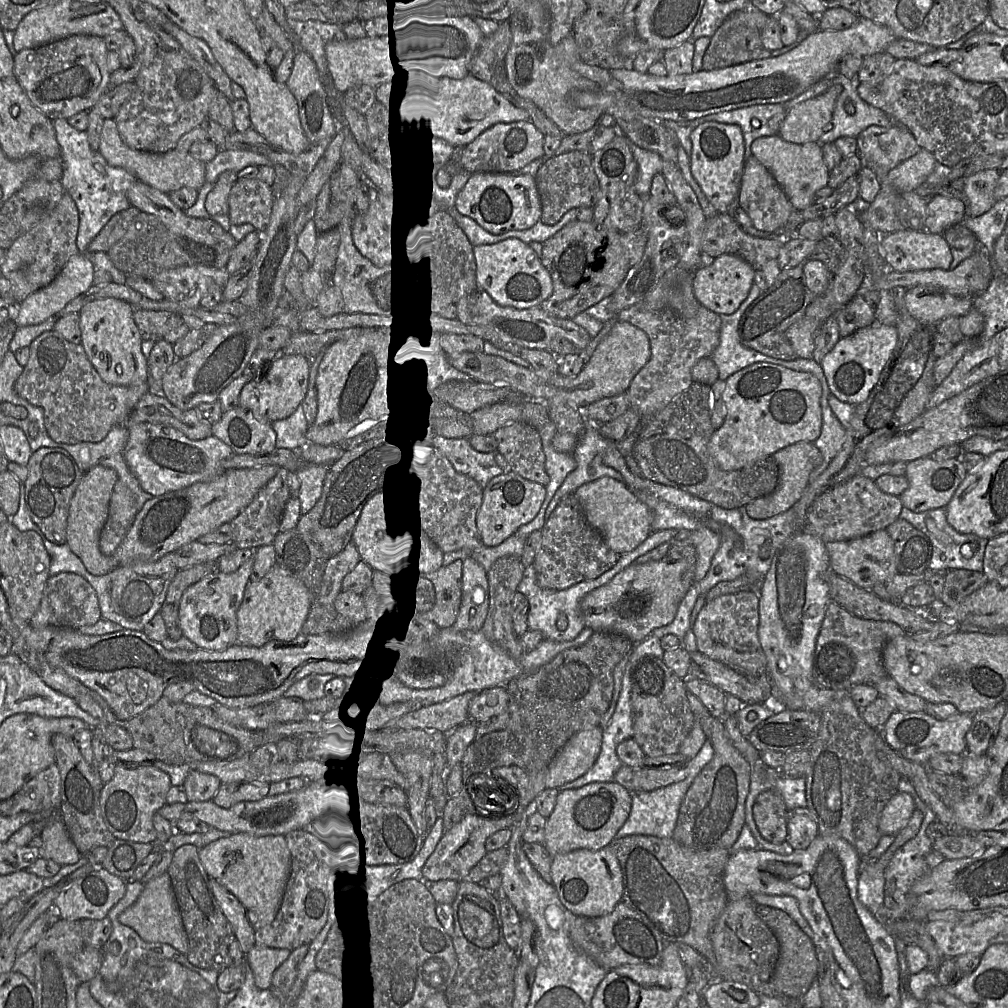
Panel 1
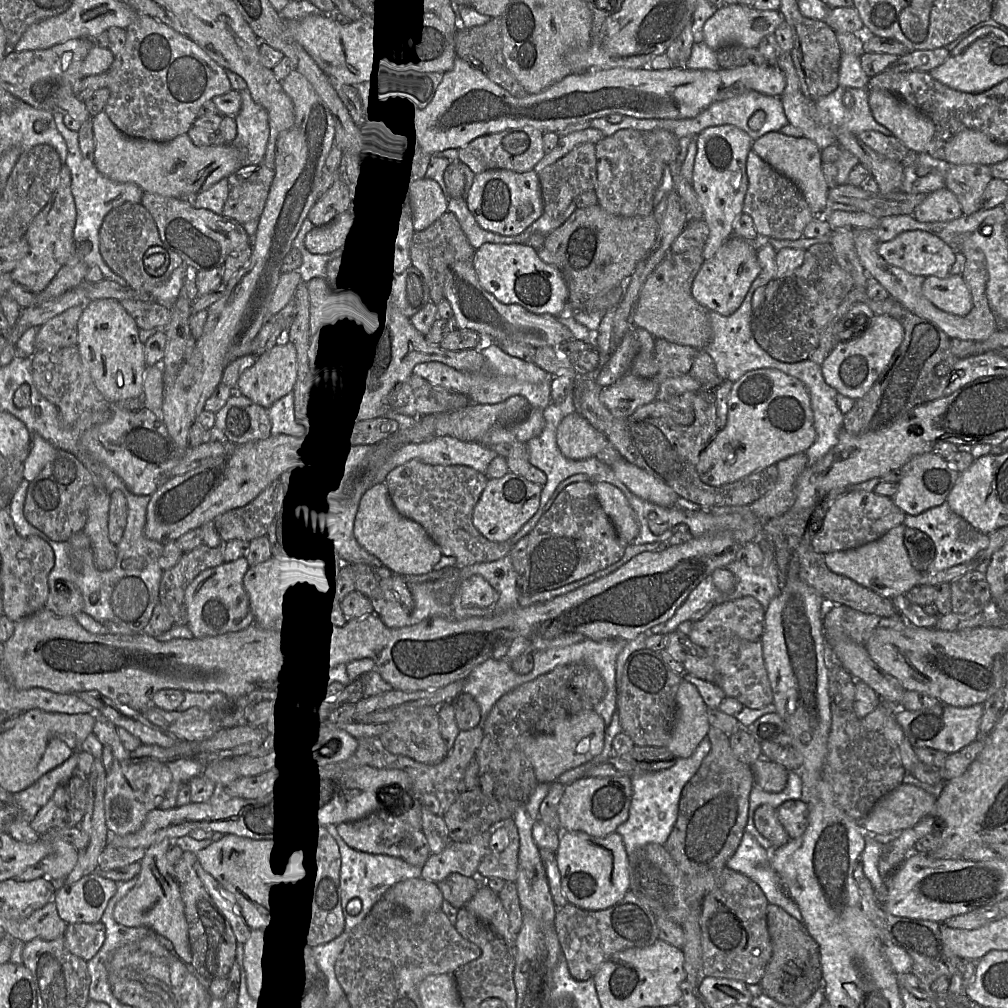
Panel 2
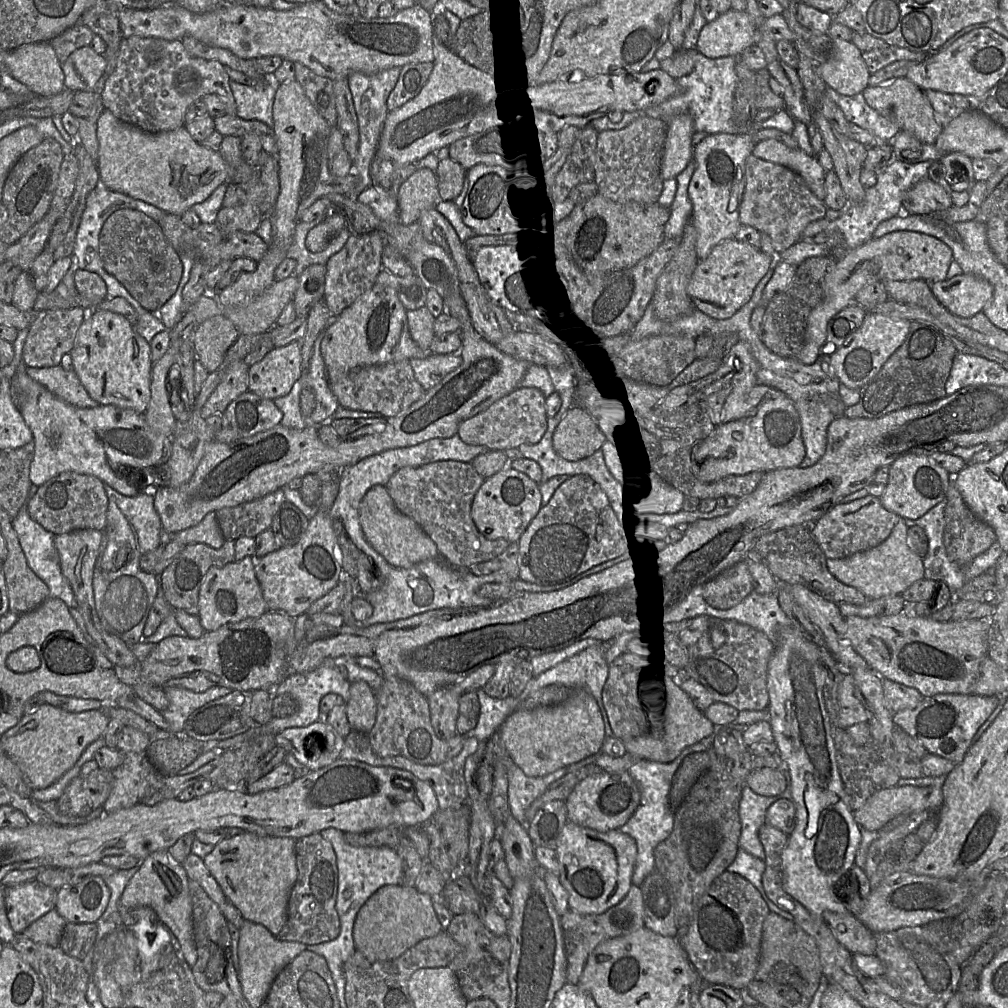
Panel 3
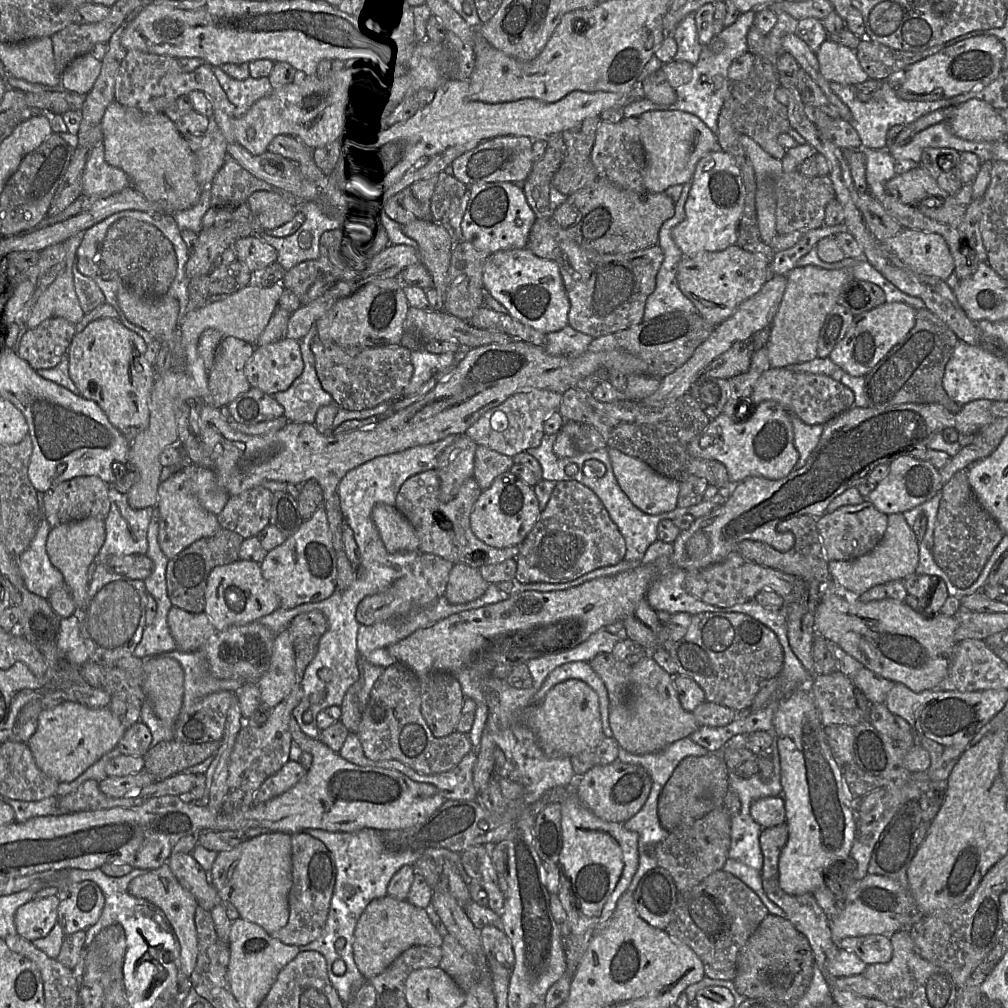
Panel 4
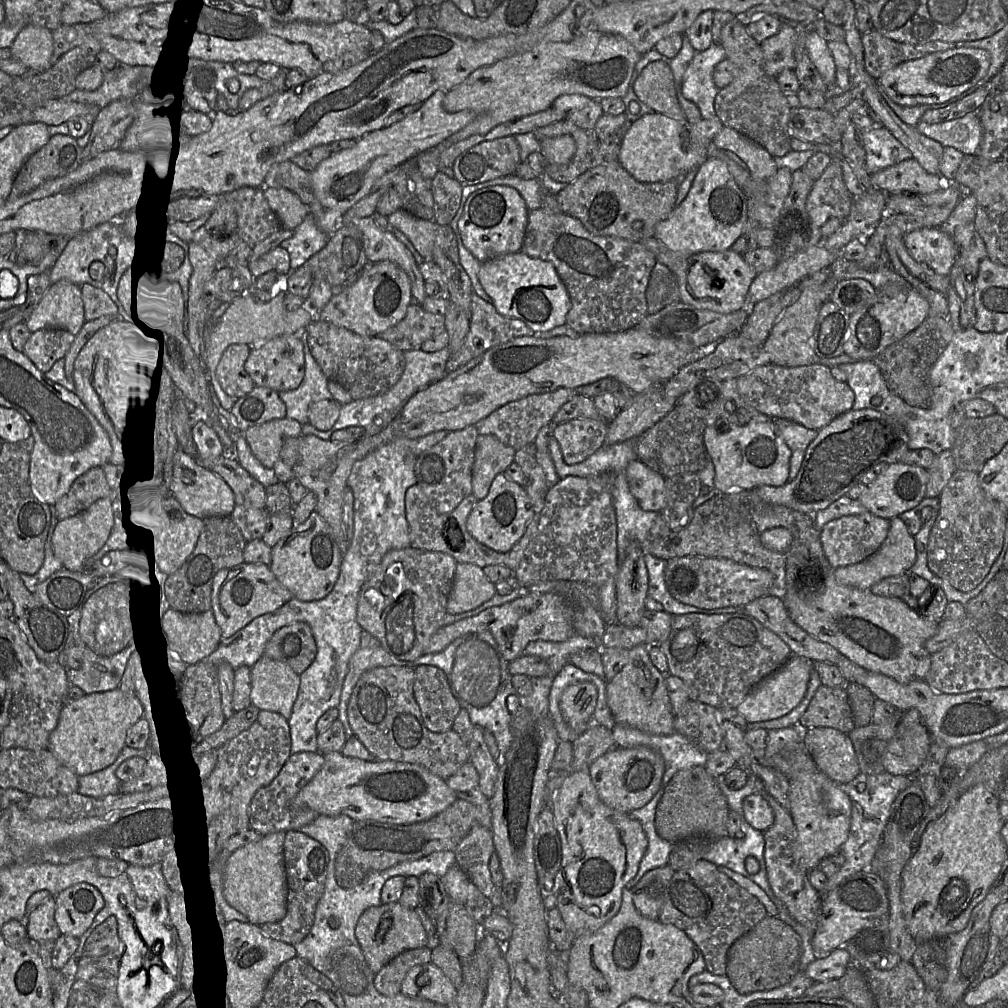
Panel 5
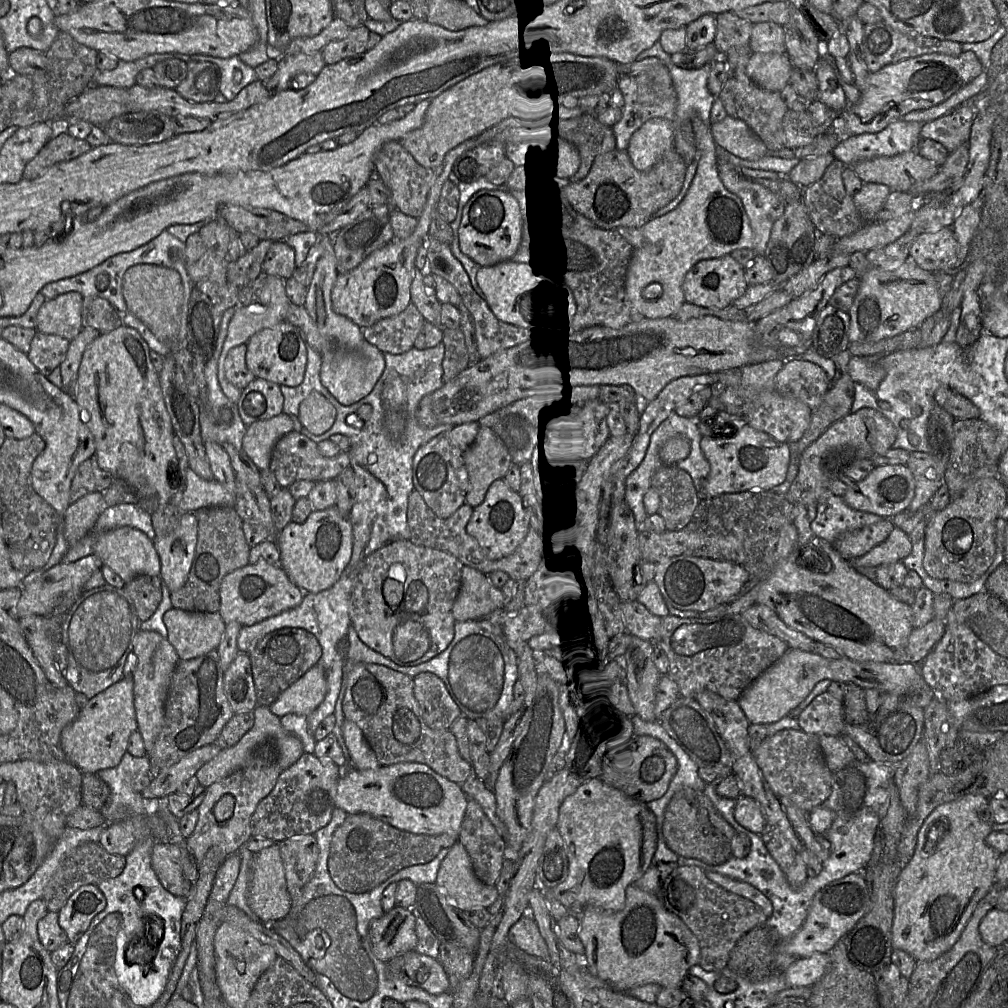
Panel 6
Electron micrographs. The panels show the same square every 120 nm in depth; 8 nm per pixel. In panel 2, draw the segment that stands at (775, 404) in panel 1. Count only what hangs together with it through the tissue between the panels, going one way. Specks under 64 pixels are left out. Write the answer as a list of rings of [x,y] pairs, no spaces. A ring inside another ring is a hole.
[[[761,368],[746,372],[733,383],[728,397],[726,425],[703,449],[696,465],[702,482],[720,486],[736,481],[750,473],[776,464],[794,454],[806,452],[816,440],[810,395],[805,385],[775,368]]]

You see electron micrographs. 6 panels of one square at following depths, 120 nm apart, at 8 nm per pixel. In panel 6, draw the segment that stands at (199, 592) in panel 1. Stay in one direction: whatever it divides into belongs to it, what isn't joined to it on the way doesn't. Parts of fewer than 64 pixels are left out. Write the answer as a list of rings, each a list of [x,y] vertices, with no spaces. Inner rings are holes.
[[[260,560],[255,564],[248,564],[237,569],[224,577],[220,586],[219,613],[225,624],[235,621],[242,626],[252,626],[284,611],[298,607],[302,603],[304,595],[305,592],[289,579],[279,565],[271,565],[265,560]]]

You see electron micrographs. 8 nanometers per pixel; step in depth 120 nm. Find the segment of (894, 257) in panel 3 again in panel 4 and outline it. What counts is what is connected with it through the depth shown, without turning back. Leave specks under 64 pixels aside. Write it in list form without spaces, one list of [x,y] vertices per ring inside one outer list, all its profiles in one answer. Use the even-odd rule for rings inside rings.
[[[902,229],[883,243],[916,273],[946,281],[954,271],[954,260],[949,246],[939,234]],[[816,266],[796,267],[786,276],[782,301],[768,328],[766,349],[771,368],[808,362],[818,357],[818,339],[825,318],[837,304],[843,288],[853,280],[849,269],[827,270]]]

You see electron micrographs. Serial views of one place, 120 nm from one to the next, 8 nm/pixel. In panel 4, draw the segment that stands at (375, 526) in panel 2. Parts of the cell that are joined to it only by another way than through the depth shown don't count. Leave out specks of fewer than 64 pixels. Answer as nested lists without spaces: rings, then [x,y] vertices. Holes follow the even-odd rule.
[[[377,503],[372,508],[371,516],[388,552],[418,551],[416,531],[396,506]]]

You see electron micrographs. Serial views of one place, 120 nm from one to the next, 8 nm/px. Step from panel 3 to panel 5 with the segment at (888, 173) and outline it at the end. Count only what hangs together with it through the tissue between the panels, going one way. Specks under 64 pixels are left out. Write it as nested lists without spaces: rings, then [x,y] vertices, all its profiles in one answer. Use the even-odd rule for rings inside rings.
[[[881,124],[861,131],[861,138],[866,152],[866,169],[869,176],[912,158],[909,149]]]

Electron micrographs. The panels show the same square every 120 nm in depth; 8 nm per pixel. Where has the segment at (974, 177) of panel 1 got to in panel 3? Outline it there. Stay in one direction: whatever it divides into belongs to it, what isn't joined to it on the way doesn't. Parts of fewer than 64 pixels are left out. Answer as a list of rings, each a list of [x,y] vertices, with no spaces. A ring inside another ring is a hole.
[[[961,152],[943,154],[932,161],[928,177],[942,186],[952,198],[954,206],[964,206],[970,197],[975,178],[972,159]]]

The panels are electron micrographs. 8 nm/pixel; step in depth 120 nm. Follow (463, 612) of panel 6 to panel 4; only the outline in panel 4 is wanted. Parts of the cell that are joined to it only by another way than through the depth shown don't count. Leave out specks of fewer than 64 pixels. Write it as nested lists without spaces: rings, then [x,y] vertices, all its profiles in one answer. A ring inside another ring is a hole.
[[[454,564],[445,596],[451,604],[464,604],[481,597],[488,585],[478,569],[466,564]]]

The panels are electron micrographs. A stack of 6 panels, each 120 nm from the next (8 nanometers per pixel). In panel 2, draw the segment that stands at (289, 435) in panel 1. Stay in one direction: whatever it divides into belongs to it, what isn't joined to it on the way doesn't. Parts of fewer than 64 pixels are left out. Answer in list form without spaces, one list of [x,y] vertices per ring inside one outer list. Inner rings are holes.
[[[294,393],[276,401],[268,409],[272,435],[302,436],[302,425],[294,411]]]

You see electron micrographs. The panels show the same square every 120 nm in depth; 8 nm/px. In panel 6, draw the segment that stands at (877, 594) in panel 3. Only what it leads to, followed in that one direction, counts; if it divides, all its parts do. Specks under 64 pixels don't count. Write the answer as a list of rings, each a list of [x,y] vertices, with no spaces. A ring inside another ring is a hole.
[[[895,526],[886,540],[875,546],[865,555],[848,560],[855,568],[879,567],[883,564],[902,561],[912,550],[908,534]]]

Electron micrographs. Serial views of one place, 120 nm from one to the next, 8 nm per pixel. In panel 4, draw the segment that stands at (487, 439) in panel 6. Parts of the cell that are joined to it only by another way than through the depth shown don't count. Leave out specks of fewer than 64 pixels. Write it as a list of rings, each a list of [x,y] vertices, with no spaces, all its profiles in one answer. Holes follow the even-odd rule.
[[[477,445],[474,454],[473,477],[483,491],[490,487],[498,475],[509,471],[513,464],[512,457]]]

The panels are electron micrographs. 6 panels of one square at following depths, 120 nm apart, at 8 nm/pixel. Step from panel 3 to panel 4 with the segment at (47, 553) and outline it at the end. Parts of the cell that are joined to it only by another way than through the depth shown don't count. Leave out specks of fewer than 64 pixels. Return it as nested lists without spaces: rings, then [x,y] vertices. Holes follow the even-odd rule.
[[[42,515],[30,545],[15,558],[26,588],[45,599],[53,590],[66,585],[63,574],[51,563],[47,554],[46,543],[51,530],[51,525]]]

